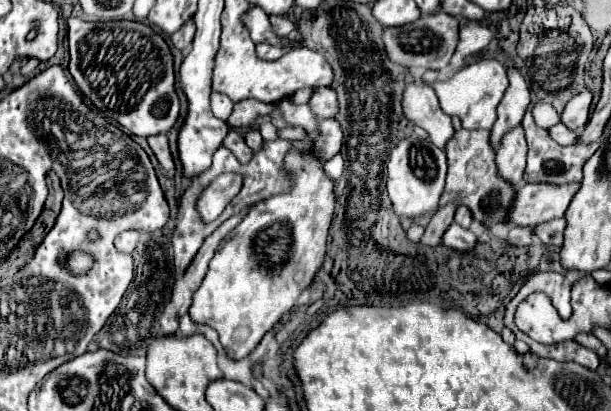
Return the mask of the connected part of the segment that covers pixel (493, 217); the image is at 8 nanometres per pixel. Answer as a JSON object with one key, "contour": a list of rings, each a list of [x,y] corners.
{"contour":[[[460,129],[446,145],[447,163],[450,169],[447,171],[446,187],[440,197],[439,205],[446,205],[448,201],[462,201],[462,205],[470,207],[476,221],[492,227],[494,223],[504,223],[508,207],[514,197],[514,189],[510,183],[498,177],[496,163],[494,163],[494,151],[490,147],[490,131],[468,131]]]}

